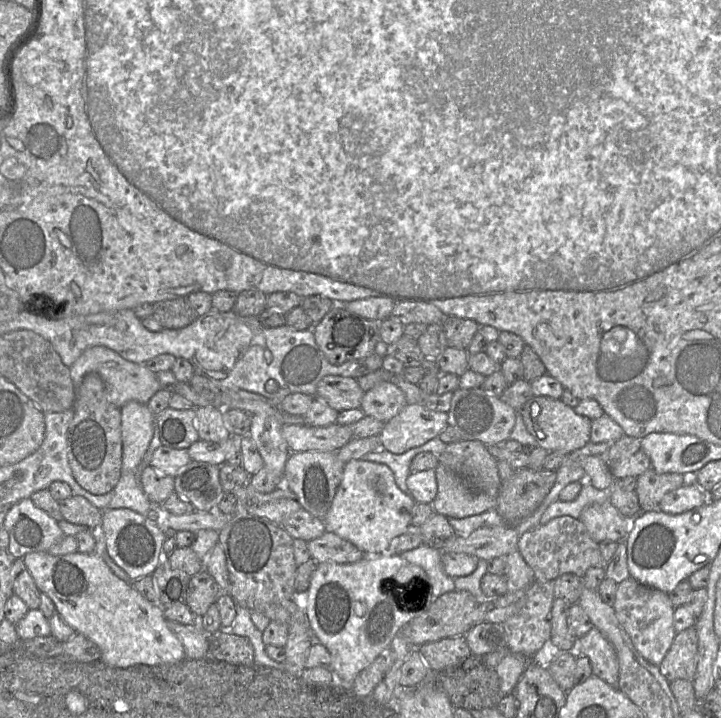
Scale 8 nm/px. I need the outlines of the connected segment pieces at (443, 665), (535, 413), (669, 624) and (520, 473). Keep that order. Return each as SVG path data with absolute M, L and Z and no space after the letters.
M465 636L428 642L420 646L418 651L433 672L458 666L472 655Z
M533 396L517 412L522 417L527 431L534 437L539 447L549 453L570 454L590 442L592 420L576 414L573 408L560 399Z
M629 577L618 584L612 607L639 654L651 664L659 666L677 634L674 627L675 608L668 593L645 586Z
M519 468L510 478L501 483L496 509L506 524L517 525L530 516L543 502L552 489L557 477L553 470Z

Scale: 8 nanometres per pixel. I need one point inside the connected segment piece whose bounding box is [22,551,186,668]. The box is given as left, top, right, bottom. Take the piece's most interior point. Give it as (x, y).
(129, 630)

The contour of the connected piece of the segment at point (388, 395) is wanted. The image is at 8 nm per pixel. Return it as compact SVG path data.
M385 380L364 393L360 409L366 416L386 423L407 404L404 392L393 381Z

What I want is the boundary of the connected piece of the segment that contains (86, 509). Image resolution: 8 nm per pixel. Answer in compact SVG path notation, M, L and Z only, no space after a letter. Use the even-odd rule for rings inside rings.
M72 495L58 502L61 514L66 521L91 530L102 524L103 511L92 505L83 496Z

